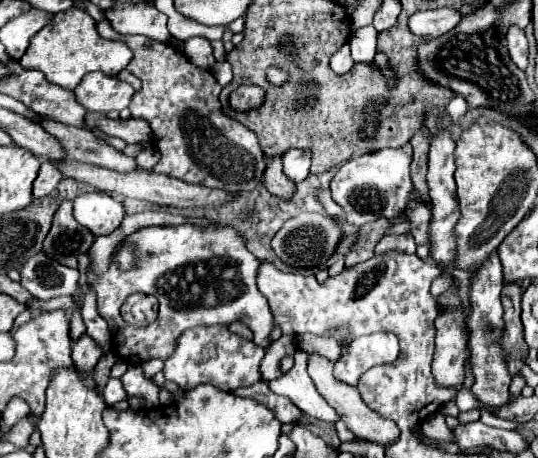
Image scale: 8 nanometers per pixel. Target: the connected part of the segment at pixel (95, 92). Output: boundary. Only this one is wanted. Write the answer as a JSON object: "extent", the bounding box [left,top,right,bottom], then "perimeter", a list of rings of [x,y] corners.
{"extent":[76,73,134,111],"perimeter":[[[90,73],[86,75],[80,85],[76,87],[76,99],[86,111],[122,111],[130,105],[134,87],[130,87],[124,81],[118,81],[116,77],[108,77],[102,73]]]}

